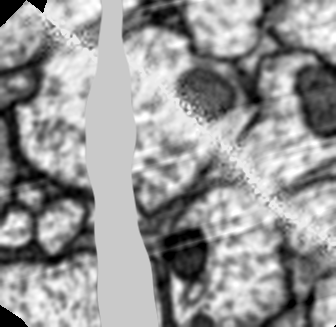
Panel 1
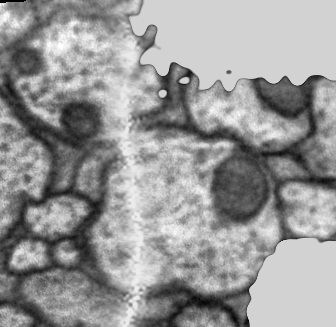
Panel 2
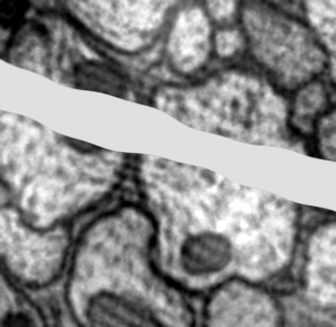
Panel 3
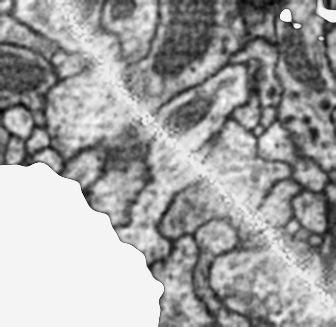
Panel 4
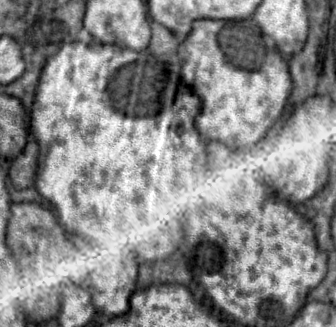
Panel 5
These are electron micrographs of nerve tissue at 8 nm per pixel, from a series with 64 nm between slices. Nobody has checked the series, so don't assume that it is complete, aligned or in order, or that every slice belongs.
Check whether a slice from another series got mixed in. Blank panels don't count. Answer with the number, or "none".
4

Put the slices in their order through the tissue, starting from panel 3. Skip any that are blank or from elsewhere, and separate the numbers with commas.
3, 1, 2, 5

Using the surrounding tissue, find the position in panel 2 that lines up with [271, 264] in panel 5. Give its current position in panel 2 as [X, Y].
[71, 59]

